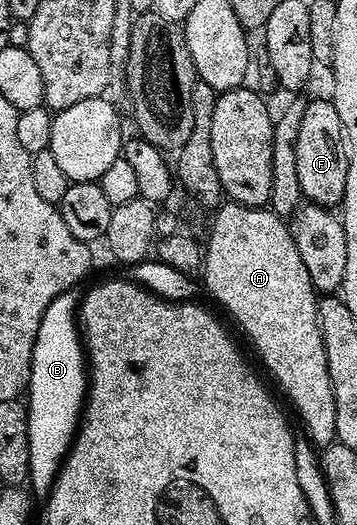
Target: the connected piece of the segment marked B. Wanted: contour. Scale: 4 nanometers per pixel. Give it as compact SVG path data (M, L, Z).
M74 288L53 299L41 318L36 345L33 346L28 392L28 487L33 498L39 501L50 498L58 470L62 468L80 426L80 416L88 394L88 363L84 358L84 345L78 326L81 296L81 290Z

